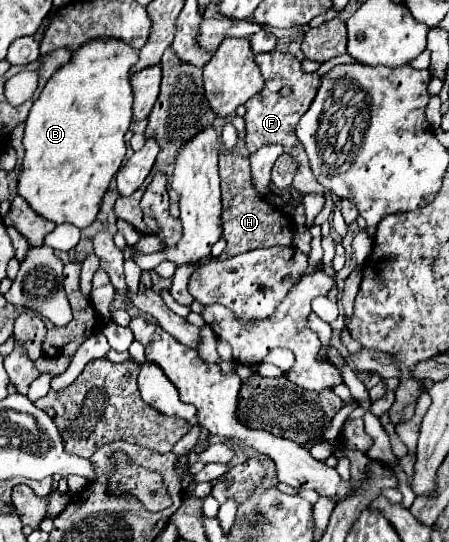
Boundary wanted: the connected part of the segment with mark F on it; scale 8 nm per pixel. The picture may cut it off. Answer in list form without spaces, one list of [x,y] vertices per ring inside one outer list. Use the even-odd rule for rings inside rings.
[[[273,50],[273,52],[265,52],[265,54],[257,54],[255,62],[261,68],[265,86],[259,94],[255,94],[253,98],[249,98],[249,102],[245,104],[247,114],[245,114],[245,122],[247,122],[247,136],[245,136],[245,146],[249,152],[257,152],[261,146],[267,144],[281,144],[285,148],[285,152],[289,156],[293,156],[299,164],[299,170],[295,174],[295,186],[297,192],[301,194],[323,194],[323,186],[319,186],[319,182],[315,180],[311,166],[309,166],[309,158],[301,146],[301,142],[295,136],[295,126],[299,124],[301,116],[307,112],[307,106],[311,104],[311,98],[315,98],[315,90],[319,88],[319,78],[317,74],[305,74],[301,70],[301,62],[297,64],[287,64],[285,62],[285,54]],[[283,86],[291,88],[289,96],[281,96],[279,90]]]

